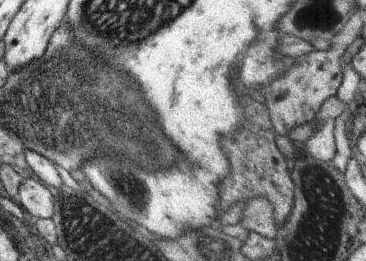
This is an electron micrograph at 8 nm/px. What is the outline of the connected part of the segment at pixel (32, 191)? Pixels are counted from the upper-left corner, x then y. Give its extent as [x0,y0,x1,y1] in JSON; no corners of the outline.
[18,178,54,219]

